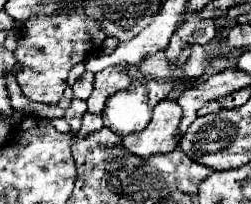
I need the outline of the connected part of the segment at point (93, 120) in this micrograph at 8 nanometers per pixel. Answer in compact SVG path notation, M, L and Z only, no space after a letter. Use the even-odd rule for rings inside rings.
M87 112L87 114L83 116L83 126L81 126L81 130L79 130L79 136L85 138L87 134L97 132L97 130L101 130L101 128L103 128L103 118L101 118L101 114L91 114L91 112Z

